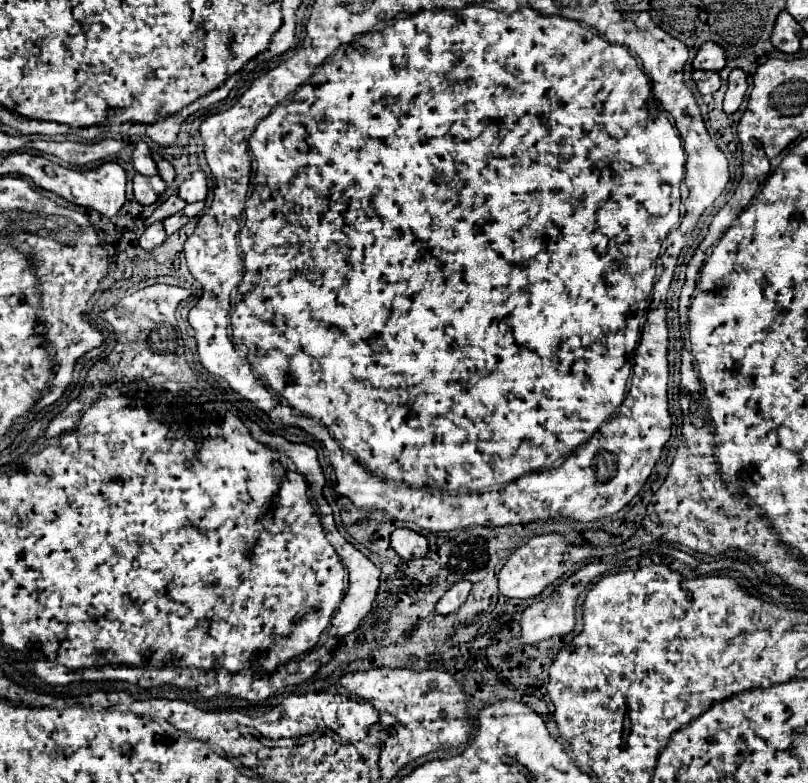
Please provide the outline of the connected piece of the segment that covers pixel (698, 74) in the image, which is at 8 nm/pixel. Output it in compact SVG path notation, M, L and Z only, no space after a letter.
M696 70L692 74L692 80L696 82L700 94L714 94L718 88L720 88L720 76L718 72L702 72L702 70Z

